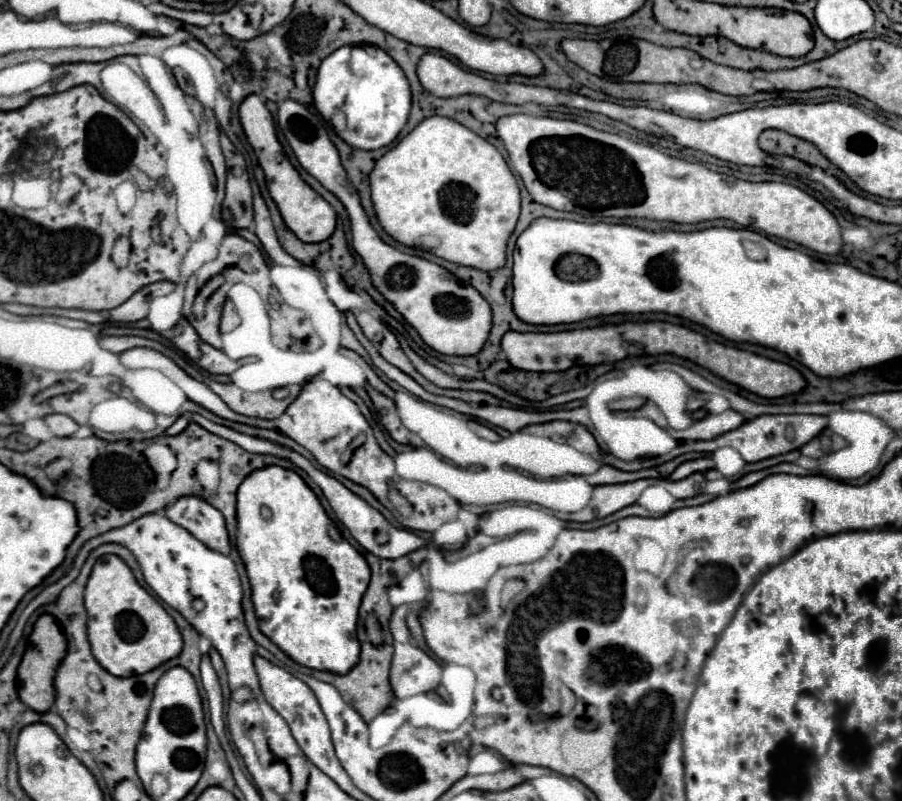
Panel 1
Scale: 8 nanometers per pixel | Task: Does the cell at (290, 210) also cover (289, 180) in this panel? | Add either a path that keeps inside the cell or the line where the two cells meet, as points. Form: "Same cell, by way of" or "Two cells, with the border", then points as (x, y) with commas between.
Same cell, by way of (292, 195)

